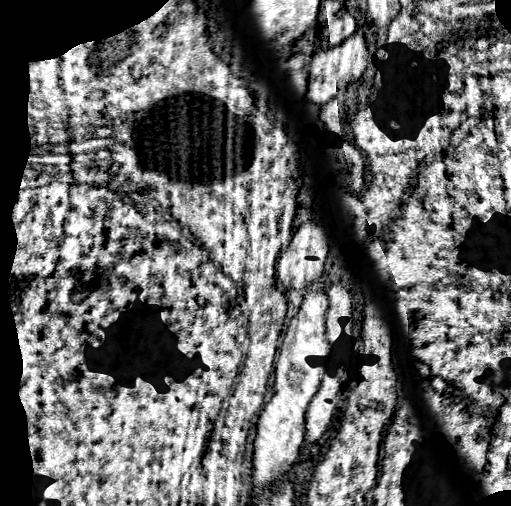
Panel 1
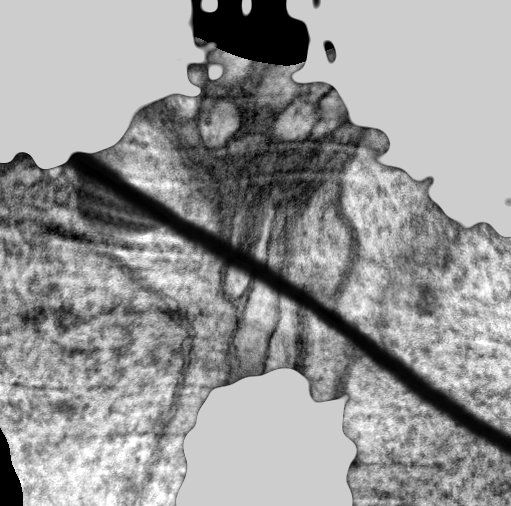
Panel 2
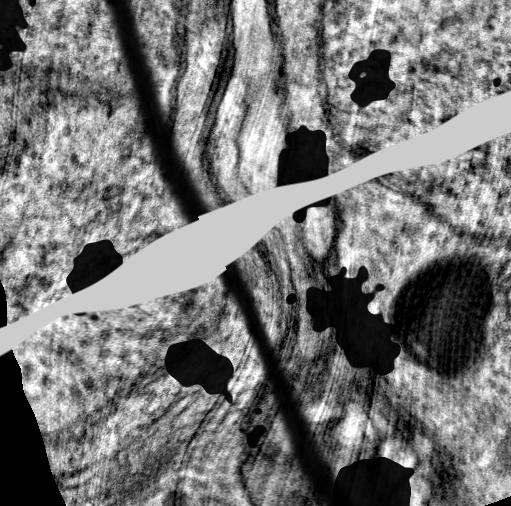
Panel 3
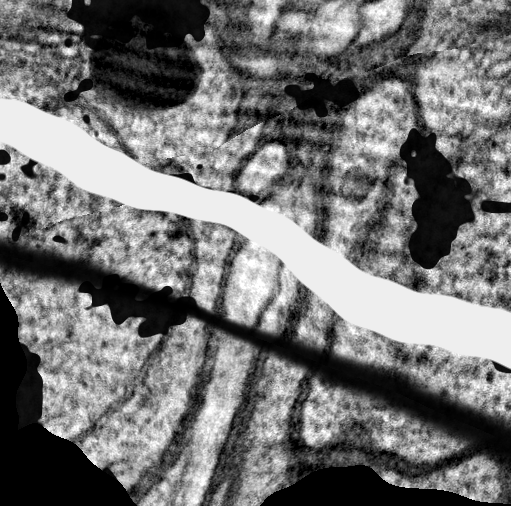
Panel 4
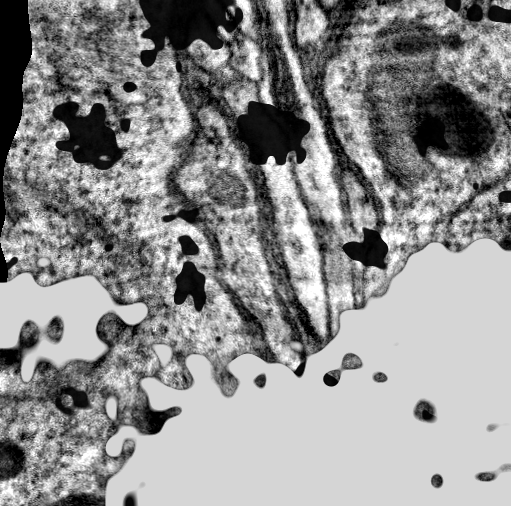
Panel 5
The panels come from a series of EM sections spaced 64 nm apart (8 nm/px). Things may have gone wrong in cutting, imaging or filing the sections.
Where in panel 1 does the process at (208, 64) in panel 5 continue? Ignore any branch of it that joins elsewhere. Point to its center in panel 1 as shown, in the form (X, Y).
(348, 62)

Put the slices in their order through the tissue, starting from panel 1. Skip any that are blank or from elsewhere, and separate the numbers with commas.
1, 4, 3, 2, 5

